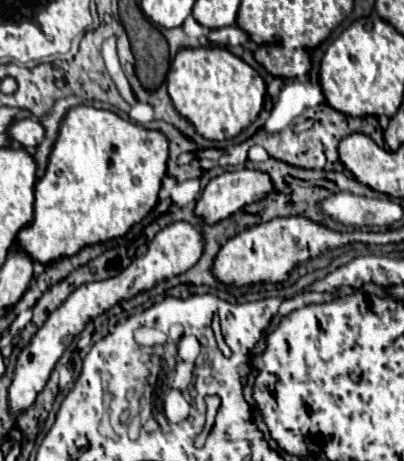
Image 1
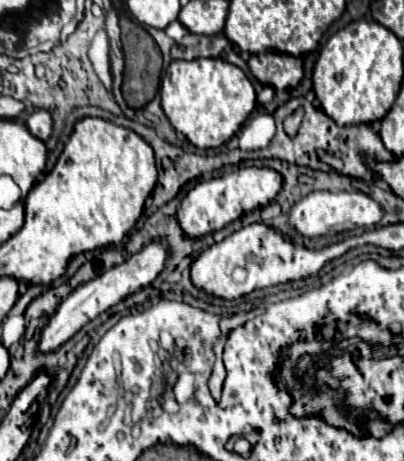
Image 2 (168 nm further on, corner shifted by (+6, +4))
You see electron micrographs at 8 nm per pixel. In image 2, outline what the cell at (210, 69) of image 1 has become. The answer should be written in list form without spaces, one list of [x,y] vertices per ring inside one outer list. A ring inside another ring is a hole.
[[[224,59],[172,61],[160,85],[160,99],[170,125],[198,149],[212,149],[230,141],[256,105],[254,87],[244,71]]]

